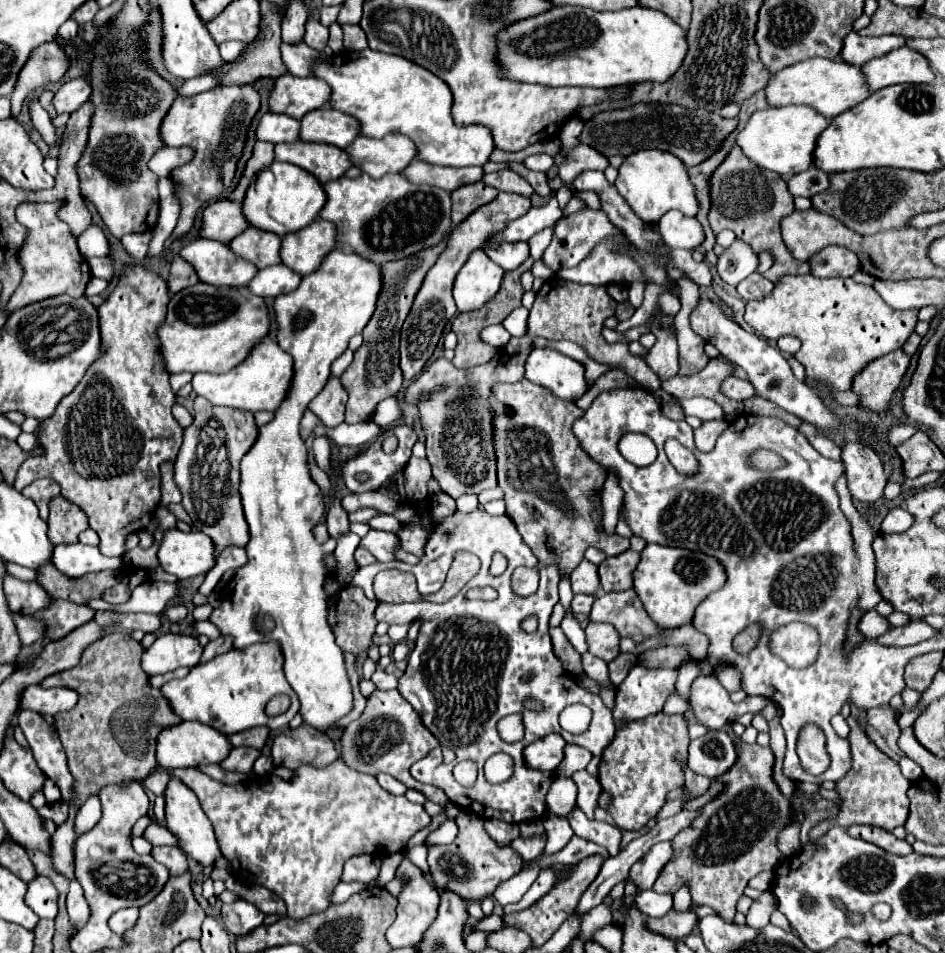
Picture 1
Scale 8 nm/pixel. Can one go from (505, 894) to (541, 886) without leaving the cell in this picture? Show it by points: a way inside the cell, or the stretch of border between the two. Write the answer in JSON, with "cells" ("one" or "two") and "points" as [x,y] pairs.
{"cells":"two","points":[[504,906],[518,903],[526,894],[526,891],[530,889],[532,883],[536,881],[542,869]]}

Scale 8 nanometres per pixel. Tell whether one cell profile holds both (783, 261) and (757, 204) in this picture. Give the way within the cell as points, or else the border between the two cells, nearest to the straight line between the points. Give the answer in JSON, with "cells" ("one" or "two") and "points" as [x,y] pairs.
{"cells":"one","points":[[765,236]]}

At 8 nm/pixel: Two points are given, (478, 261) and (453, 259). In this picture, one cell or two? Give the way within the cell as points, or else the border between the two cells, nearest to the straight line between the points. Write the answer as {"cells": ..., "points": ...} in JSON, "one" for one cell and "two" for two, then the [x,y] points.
{"cells":"two","points":[[458,313],[458,308],[452,295],[454,281],[459,270],[468,260],[468,257],[476,249],[483,248]]}

